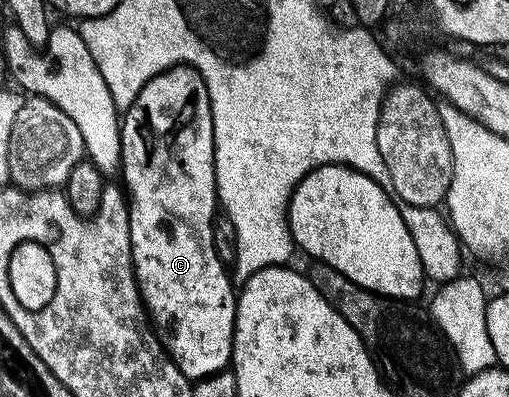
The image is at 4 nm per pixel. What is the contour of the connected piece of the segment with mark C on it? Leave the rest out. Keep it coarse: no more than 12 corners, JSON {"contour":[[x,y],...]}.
{"contour":[[193,67],[123,112],[132,267],[190,381],[232,361],[214,121]]}

